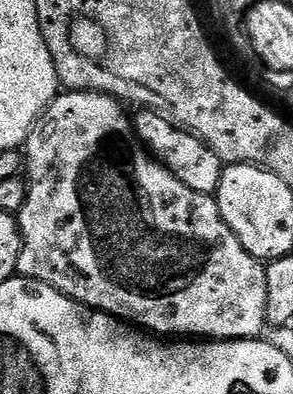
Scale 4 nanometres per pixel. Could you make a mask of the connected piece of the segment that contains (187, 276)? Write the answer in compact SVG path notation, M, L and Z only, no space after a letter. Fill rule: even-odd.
M72 88L69 91L69 94L57 93L50 105L44 109L44 113L28 133L28 141L22 150L26 159L28 195L18 215L20 255L16 274L22 278L38 280L42 284L50 284L50 288L70 296L91 310L101 310L103 314L111 314L122 322L143 328L156 336L187 336L192 340L259 339L268 326L268 272L265 263L259 258L250 256L250 252L242 248L238 236L230 232L226 220L222 220L222 212L215 197L194 192L194 188L186 188L186 184L182 184L178 176L174 176L164 165L146 153L144 143L136 137L133 119L130 114L128 118L127 112L124 111L125 103L121 99L110 94L79 88Z

